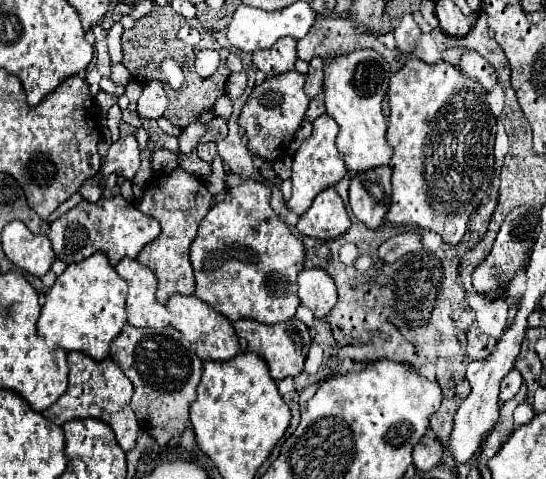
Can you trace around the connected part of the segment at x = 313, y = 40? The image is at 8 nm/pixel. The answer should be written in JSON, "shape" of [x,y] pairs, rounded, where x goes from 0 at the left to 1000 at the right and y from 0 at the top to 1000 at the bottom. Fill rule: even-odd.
{"shape":[[[584,33],[577,42],[577,50],[570,54],[566,71],[544,88],[544,117],[551,125],[559,125],[559,129],[570,129],[573,117],[584,117],[584,121],[599,125],[599,121],[614,121],[614,117],[628,117],[636,109],[647,109],[654,100],[683,100],[683,104],[690,104],[716,134],[720,150],[731,146],[738,138],[738,129],[742,129],[742,113],[734,113],[727,104],[709,104],[683,71],[647,58],[647,50],[639,42],[628,42],[621,33]],[[559,88],[562,88],[562,96],[559,96]]]}

